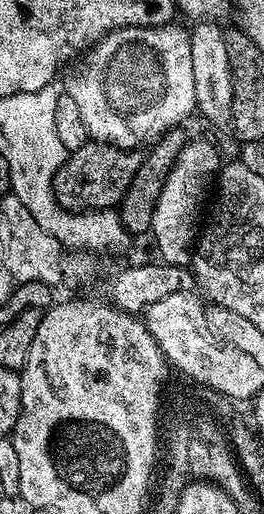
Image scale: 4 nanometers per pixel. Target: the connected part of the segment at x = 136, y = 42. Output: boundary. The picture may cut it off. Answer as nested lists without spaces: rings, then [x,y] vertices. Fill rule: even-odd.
[[[172,26],[110,31],[69,64],[62,89],[81,111],[93,142],[137,150],[195,114],[191,39],[187,30]]]

